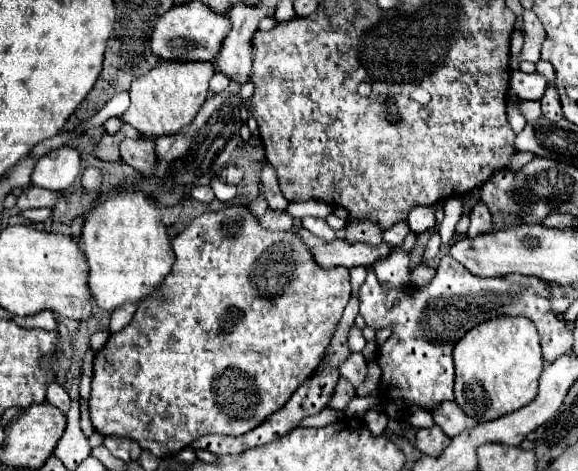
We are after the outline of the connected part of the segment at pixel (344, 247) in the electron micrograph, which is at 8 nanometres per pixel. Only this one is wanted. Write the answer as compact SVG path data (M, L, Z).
M299 229L297 237L305 243L305 247L313 253L313 261L321 265L323 269L333 269L333 267L373 267L375 261L381 261L381 257L387 257L391 253L389 243L381 245L369 245L369 243L349 243L345 239L335 239L335 241L325 241L309 233L307 229Z

